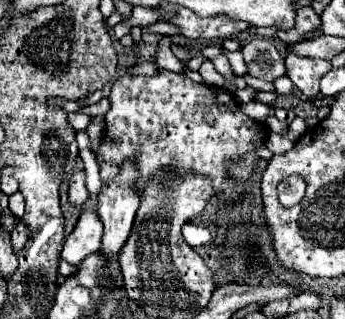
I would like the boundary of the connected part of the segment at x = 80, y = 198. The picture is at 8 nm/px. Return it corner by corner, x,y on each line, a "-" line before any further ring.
73,170
69,178
69,202
81,208
89,200
89,192
85,188
85,170

